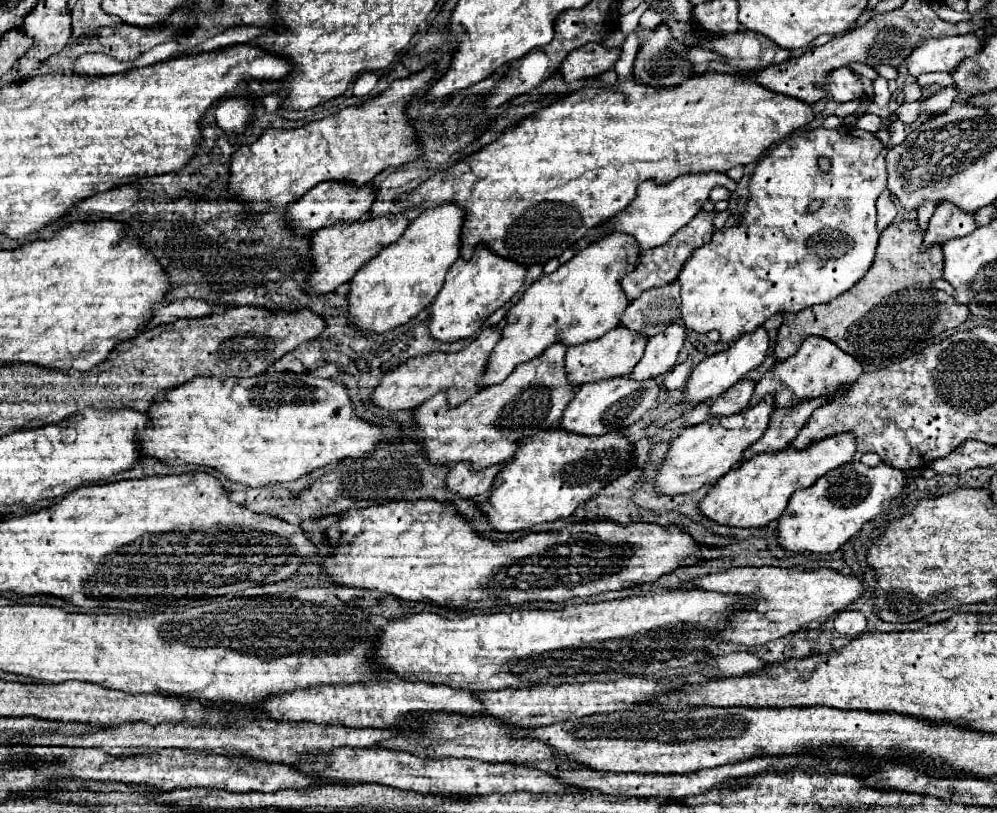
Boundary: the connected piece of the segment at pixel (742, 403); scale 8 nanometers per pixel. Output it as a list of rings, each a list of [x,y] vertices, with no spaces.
[[[751,380],[737,382],[737,386],[731,386],[725,394],[719,394],[717,400],[711,402],[711,408],[709,408],[711,416],[731,416],[745,410],[753,394],[753,388],[755,388],[755,382]]]

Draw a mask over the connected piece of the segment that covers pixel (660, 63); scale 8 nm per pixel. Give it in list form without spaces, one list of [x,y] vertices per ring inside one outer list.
[[[667,24],[645,34],[633,64],[633,78],[637,82],[653,88],[671,88],[695,76],[693,64],[677,56],[677,52],[671,52],[673,40],[677,38]]]

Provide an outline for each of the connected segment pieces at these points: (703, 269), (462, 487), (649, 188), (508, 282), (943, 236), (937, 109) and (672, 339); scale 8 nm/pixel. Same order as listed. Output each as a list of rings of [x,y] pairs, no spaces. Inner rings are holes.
[[[839,126],[835,130],[827,130],[827,128],[807,130],[807,132],[801,132],[795,138],[789,138],[789,140],[781,142],[773,150],[769,150],[769,154],[757,164],[757,168],[755,168],[755,172],[749,180],[749,200],[747,200],[747,206],[745,206],[743,220],[733,228],[715,232],[707,244],[703,244],[701,248],[697,248],[691,254],[691,258],[687,260],[687,264],[683,266],[683,270],[679,274],[681,314],[683,314],[685,328],[693,330],[693,332],[699,332],[699,334],[707,334],[711,330],[717,330],[717,332],[721,332],[721,342],[723,344],[733,344],[741,334],[747,334],[749,330],[757,330],[763,324],[763,320],[771,318],[777,312],[801,312],[803,308],[809,308],[809,306],[815,306],[815,304],[827,304],[833,298],[847,292],[853,284],[857,284],[863,278],[863,274],[869,270],[869,266],[875,258],[875,248],[877,248],[877,240],[879,240],[879,232],[877,232],[877,224],[875,224],[875,216],[877,216],[875,202],[887,190],[885,156],[887,156],[885,144],[875,134],[859,130],[855,126]],[[819,156],[827,156],[831,160],[831,170],[829,172],[819,170],[819,166],[817,166]],[[815,200],[821,200],[821,208],[811,210],[811,204]]]
[[[459,462],[451,466],[451,470],[445,476],[445,488],[449,492],[455,492],[461,498],[477,498],[489,492],[489,482],[493,482],[493,474],[497,474],[501,466],[489,466],[481,472],[469,470],[469,464]]]
[[[687,174],[665,186],[657,186],[655,182],[641,182],[633,202],[623,212],[617,212],[613,220],[605,220],[599,226],[599,234],[609,234],[609,232],[629,234],[637,240],[639,250],[661,246],[679,228],[683,228],[687,222],[693,220],[693,216],[703,208],[703,202],[709,198],[709,192],[715,186],[725,186],[731,193],[737,188],[737,184],[729,180],[725,174],[693,174],[693,176]]]
[[[479,246],[469,262],[459,258],[447,272],[445,284],[431,304],[427,322],[429,336],[437,338],[439,342],[459,342],[471,338],[483,326],[489,314],[493,314],[507,300],[511,300],[513,294],[519,292],[519,288],[523,286],[523,278],[525,266],[509,262],[505,258],[497,258],[491,250],[485,250],[485,246]]]
[[[937,206],[931,222],[929,222],[929,232],[923,238],[921,250],[925,252],[927,248],[935,244],[945,244],[947,240],[967,236],[975,230],[973,214],[961,214],[959,210],[953,210],[953,206]]]
[[[941,88],[939,92],[923,98],[923,106],[933,114],[941,114],[955,104],[955,98],[957,98],[957,88]]]
[[[667,326],[657,338],[649,338],[645,356],[631,370],[629,378],[633,380],[649,380],[669,372],[677,360],[677,354],[685,342],[683,326]]]

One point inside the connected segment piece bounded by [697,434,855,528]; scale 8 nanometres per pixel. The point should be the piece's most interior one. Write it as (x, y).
(752, 495)

